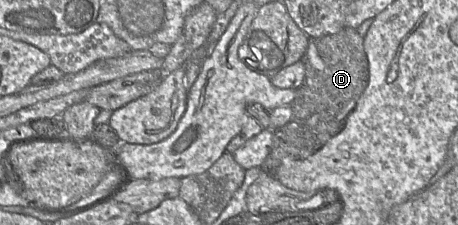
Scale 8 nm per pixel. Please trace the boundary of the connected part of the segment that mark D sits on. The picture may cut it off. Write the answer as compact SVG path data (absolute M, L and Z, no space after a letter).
M344 27L338 33L321 38L310 38L307 50L301 60L305 65L305 78L296 89L296 96L291 103L290 120L273 131L273 141L269 154L260 166L262 172L274 174L285 161L304 160L313 155L343 128L348 115L354 110L365 90L369 78L368 60L364 50L364 38L354 28Z

